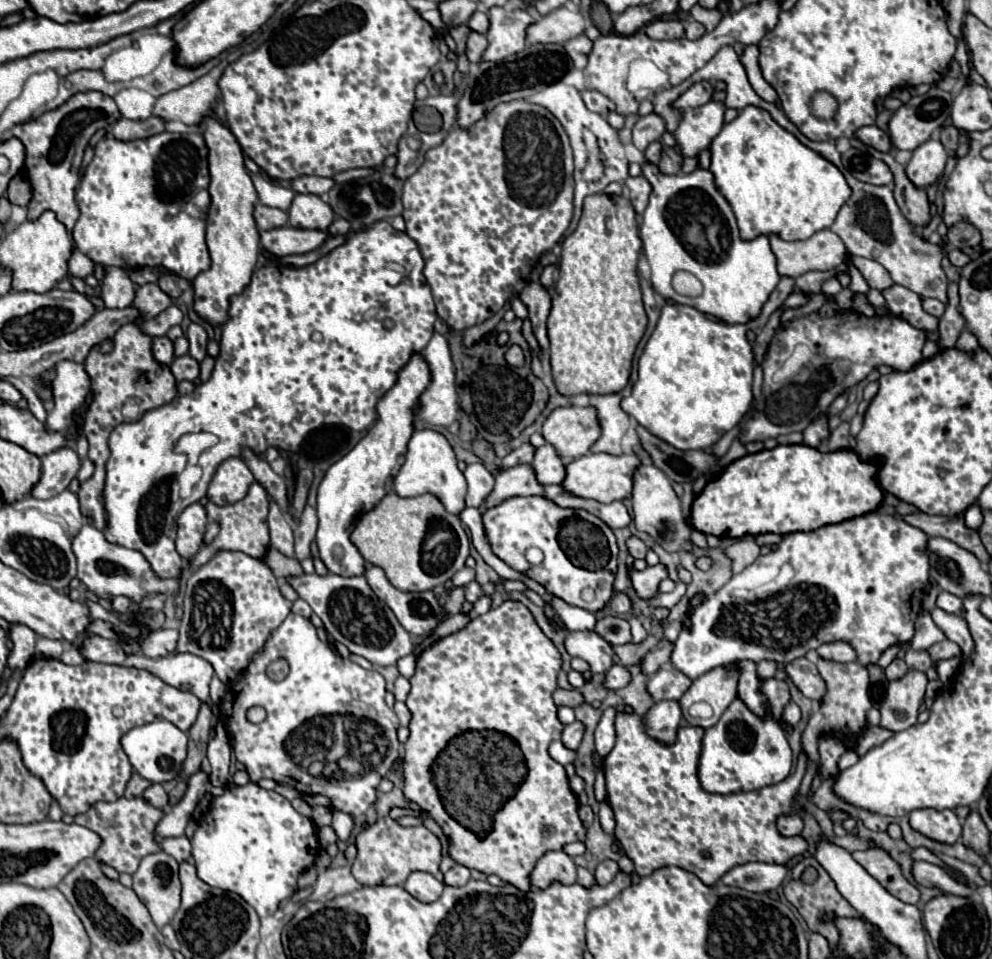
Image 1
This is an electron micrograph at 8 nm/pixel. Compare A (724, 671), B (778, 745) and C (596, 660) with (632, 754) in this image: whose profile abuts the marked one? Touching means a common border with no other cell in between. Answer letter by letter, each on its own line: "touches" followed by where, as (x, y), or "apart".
A: touches (695, 725)
B: touches (729, 792)
C: apart

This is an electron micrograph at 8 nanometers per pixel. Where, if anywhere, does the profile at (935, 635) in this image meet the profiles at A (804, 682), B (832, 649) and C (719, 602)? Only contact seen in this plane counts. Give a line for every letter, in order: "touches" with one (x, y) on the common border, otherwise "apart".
A: apart
B: apart
C: touches (913, 626)

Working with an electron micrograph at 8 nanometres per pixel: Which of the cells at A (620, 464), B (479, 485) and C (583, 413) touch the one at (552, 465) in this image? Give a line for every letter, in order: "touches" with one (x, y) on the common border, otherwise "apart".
A: touches (565, 473)
B: apart
C: touches (556, 451)

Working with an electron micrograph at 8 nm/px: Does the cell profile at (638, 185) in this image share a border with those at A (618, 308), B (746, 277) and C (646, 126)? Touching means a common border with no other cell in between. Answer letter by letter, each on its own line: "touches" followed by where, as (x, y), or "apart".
A: touches (631, 205)
B: touches (650, 193)
C: apart

